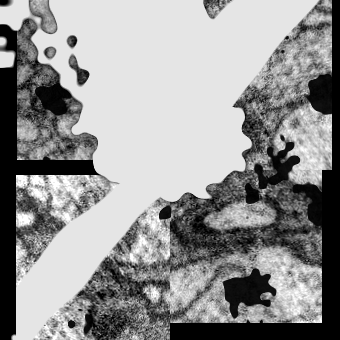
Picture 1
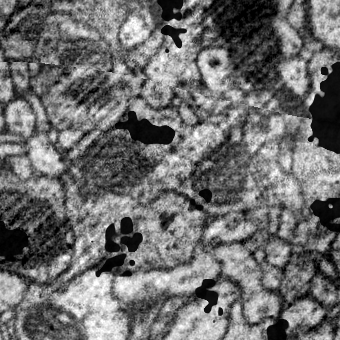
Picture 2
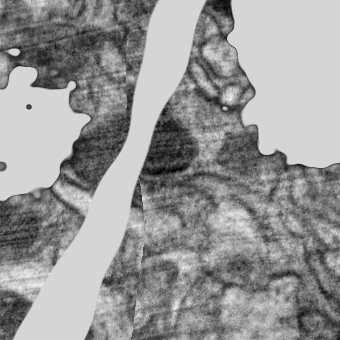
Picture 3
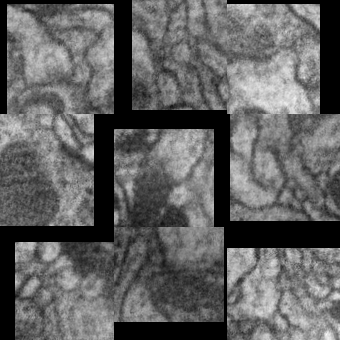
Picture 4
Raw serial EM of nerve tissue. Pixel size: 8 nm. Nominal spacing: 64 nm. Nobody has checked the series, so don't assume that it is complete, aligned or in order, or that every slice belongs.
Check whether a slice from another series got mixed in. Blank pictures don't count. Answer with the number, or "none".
1

